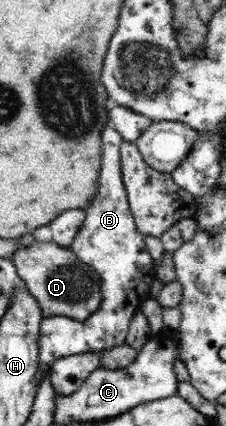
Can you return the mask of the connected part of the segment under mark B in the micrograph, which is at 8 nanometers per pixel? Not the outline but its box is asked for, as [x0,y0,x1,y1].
[36,125,157,383]

